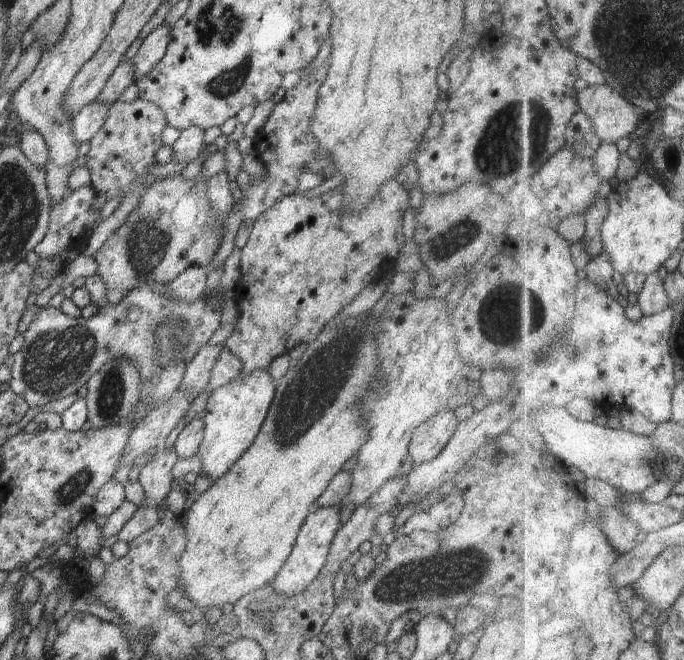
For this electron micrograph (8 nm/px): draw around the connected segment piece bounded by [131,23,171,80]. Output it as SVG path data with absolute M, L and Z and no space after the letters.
M166 23L160 24L144 38L138 52L131 58L134 80L146 76L162 60L170 44L170 32L171 28Z

